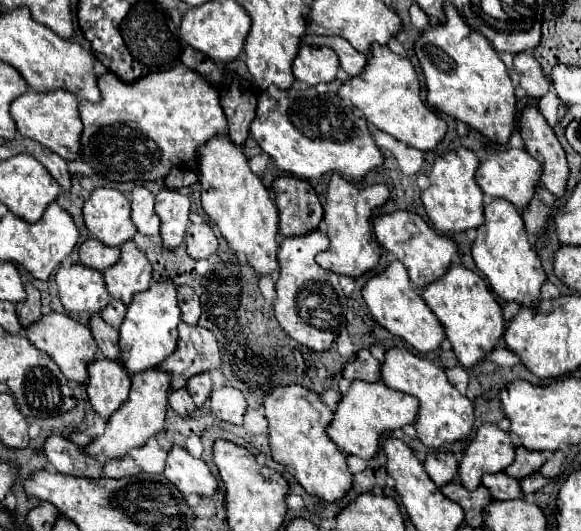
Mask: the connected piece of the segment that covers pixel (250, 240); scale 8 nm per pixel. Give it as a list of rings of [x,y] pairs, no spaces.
[[[214,135],[198,151],[198,173],[202,185],[202,207],[214,219],[230,249],[244,253],[258,275],[278,269],[278,209],[262,179],[252,173],[248,159],[228,135]]]

